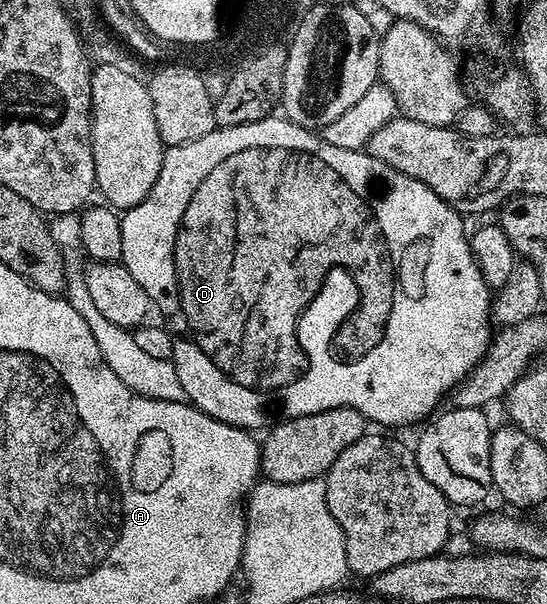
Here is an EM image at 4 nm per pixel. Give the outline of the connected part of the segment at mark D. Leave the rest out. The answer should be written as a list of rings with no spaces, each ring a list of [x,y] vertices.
[[[273,115],[262,118],[258,123],[217,127],[210,130],[206,135],[202,135],[202,139],[194,139],[190,143],[165,148],[164,166],[150,191],[150,195],[146,195],[146,199],[142,199],[142,203],[138,203],[132,209],[127,210],[120,222],[122,227],[122,263],[130,271],[130,275],[134,275],[134,279],[138,279],[138,283],[142,283],[142,291],[146,291],[146,295],[152,300],[153,306],[157,310],[161,309],[168,316],[166,325],[174,338],[174,351],[171,360],[176,365],[178,380],[182,383],[182,391],[186,391],[188,401],[196,408],[201,409],[203,413],[208,413],[214,419],[224,421],[228,425],[257,431],[256,429],[260,428],[263,430],[273,419],[301,417],[302,415],[321,413],[327,409],[337,409],[349,405],[351,409],[361,413],[365,422],[368,423],[377,421],[380,425],[412,425],[415,421],[421,420],[420,422],[423,422],[425,419],[431,418],[437,412],[438,406],[436,404],[444,396],[445,400],[484,360],[494,336],[494,314],[492,312],[494,293],[486,283],[478,263],[472,258],[470,237],[466,229],[464,233],[464,221],[465,218],[438,195],[434,195],[434,191],[430,191],[430,187],[426,187],[426,183],[415,181],[410,175],[402,175],[398,171],[394,171],[386,163],[369,157],[367,152],[334,147],[330,143],[326,143],[323,136],[317,135],[313,130],[303,129],[301,125],[294,124],[293,121],[289,121],[283,115]]]

